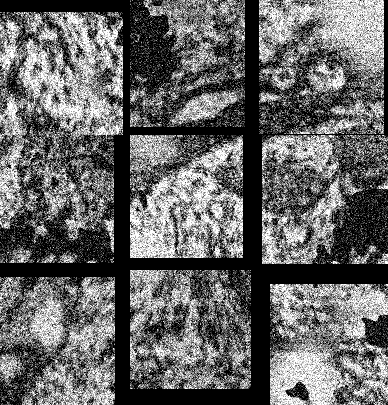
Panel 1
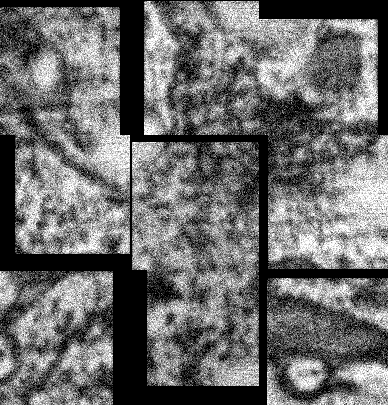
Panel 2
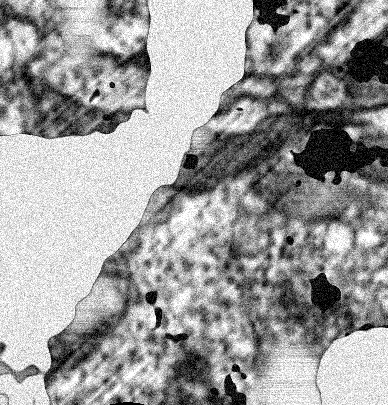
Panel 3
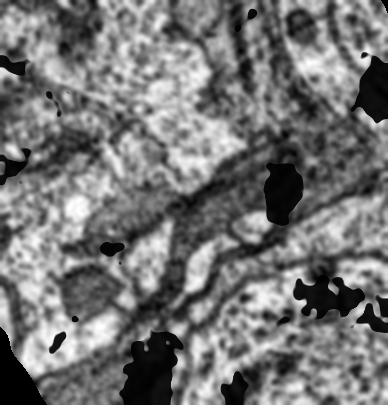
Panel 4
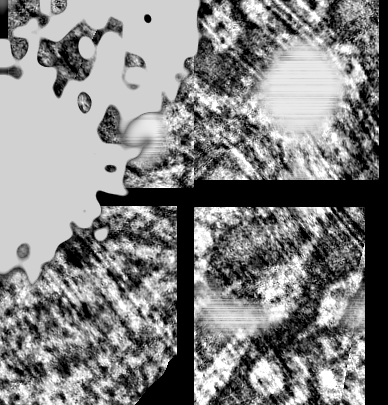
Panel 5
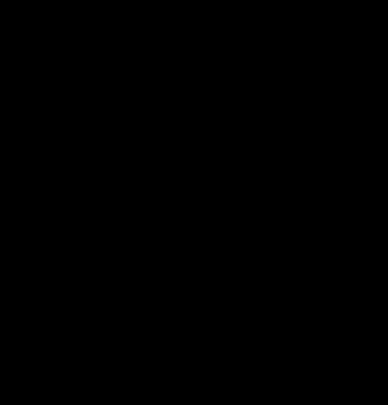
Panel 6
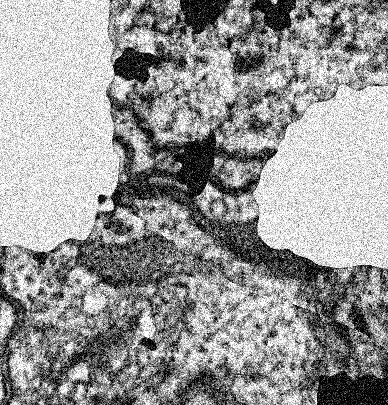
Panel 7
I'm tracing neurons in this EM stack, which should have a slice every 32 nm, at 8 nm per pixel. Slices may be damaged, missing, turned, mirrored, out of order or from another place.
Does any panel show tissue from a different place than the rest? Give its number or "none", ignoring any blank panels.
none

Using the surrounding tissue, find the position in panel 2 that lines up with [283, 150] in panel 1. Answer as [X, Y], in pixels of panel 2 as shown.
[264, 68]

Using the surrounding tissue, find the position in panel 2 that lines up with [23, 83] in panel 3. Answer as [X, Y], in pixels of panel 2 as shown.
[2, 312]

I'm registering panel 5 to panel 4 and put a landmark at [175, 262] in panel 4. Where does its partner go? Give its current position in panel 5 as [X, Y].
[304, 295]

